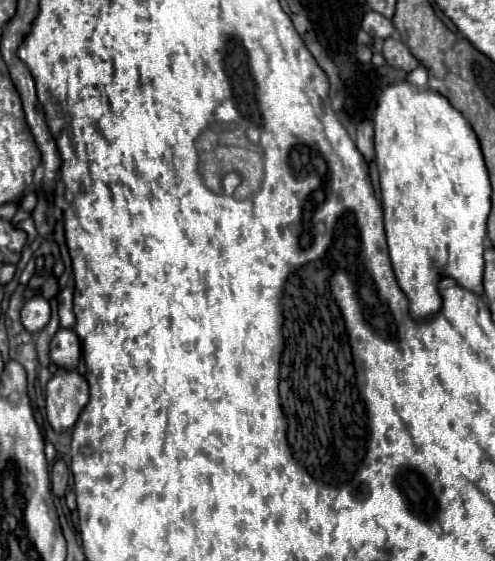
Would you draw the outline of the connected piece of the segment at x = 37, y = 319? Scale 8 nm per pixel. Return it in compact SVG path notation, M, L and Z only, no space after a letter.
M41 295L29 299L25 303L25 307L21 309L21 323L29 333L39 333L47 321L49 321L51 309L49 309L49 301Z

